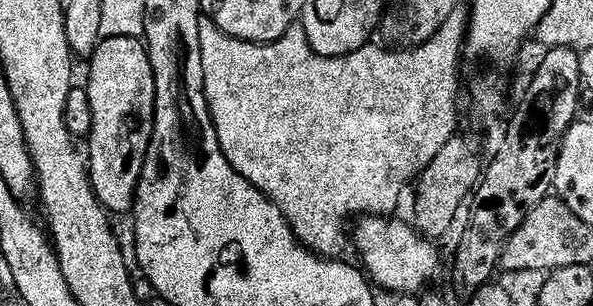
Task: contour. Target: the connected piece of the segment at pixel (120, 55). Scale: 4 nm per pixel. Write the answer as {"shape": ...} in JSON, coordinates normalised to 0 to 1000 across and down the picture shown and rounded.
{"shape":[[[214,121],[175,127],[152,190],[148,216],[150,275],[145,275],[143,297],[152,366],[152,418],[145,454],[150,477],[150,542],[147,542],[150,608],[175,683],[214,686],[223,676],[231,592],[250,490],[250,480],[241,474],[241,458],[250,454],[258,418],[260,317],[265,291],[250,163],[236,127]]]}

